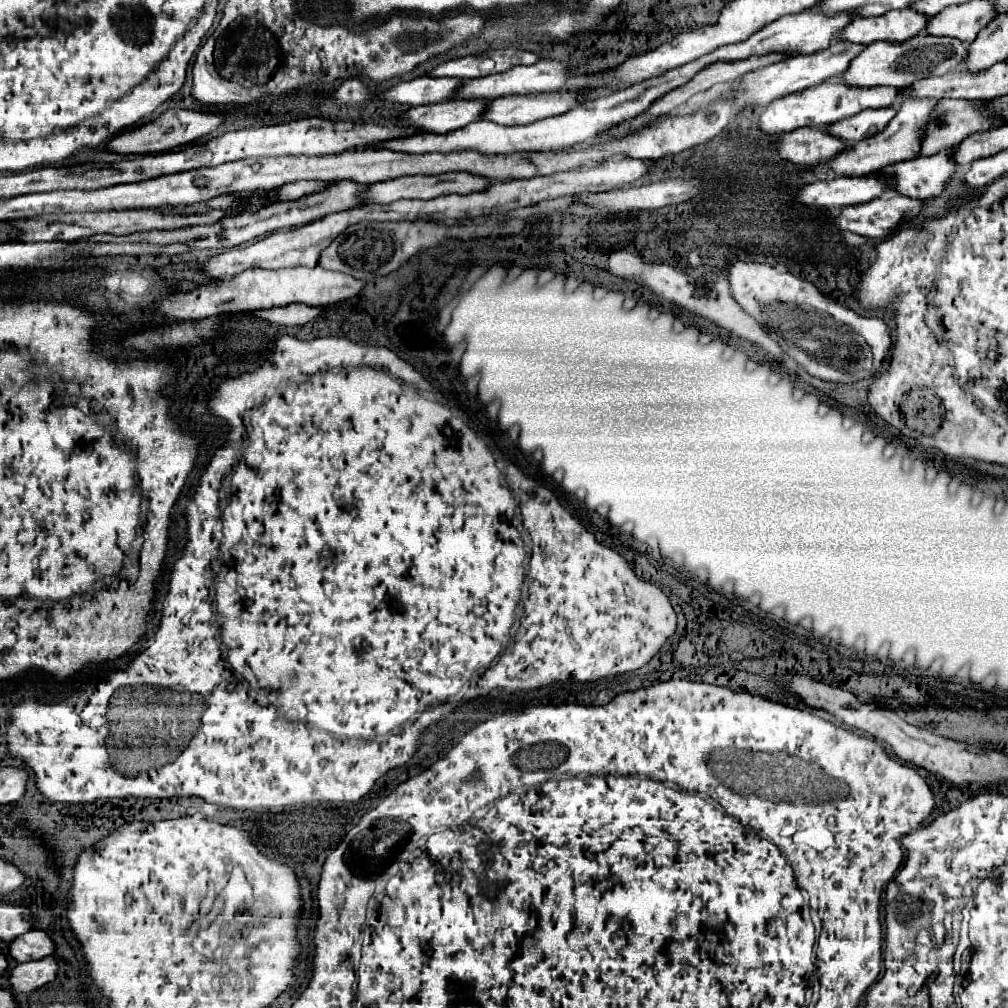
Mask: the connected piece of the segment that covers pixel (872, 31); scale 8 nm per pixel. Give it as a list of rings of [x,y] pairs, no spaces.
[[[890,10],[880,18],[854,18],[838,38],[856,42],[856,44],[872,44],[880,40],[888,42],[904,42],[916,34],[920,34],[930,16],[920,14],[916,10]]]

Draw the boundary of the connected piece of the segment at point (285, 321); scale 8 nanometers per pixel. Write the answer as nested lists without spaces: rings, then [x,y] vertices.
[[[290,304],[284,308],[272,308],[272,310],[260,310],[254,312],[256,316],[274,322],[274,324],[282,324],[282,326],[302,326],[310,320],[314,320],[320,314],[320,308],[310,308],[304,304]]]

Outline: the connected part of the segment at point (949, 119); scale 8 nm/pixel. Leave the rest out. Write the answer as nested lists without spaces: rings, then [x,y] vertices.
[[[942,100],[940,110],[936,110],[936,126],[932,126],[932,134],[928,134],[928,142],[924,142],[920,156],[946,152],[964,138],[1002,124],[1006,122],[992,116],[984,100]]]

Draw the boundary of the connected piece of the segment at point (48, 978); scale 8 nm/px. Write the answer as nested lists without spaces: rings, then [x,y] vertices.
[[[48,956],[12,968],[10,984],[14,992],[34,992],[44,984],[54,982],[56,974],[58,974],[58,960],[54,956]]]

